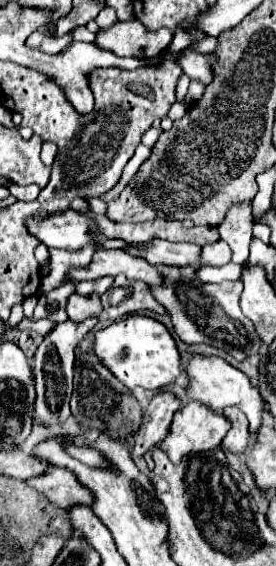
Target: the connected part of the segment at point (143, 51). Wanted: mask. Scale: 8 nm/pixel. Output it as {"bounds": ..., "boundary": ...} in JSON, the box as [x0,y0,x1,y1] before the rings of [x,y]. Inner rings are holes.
{"bounds":[95,20,173,58],"boundary":[[[129,20],[115,22],[107,32],[99,32],[95,46],[111,50],[117,56],[155,58],[169,46],[171,40],[173,32],[169,32],[167,28],[161,28],[159,32],[149,32],[139,20]]]}

